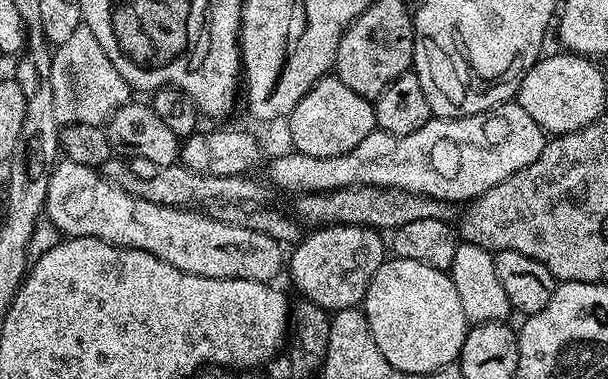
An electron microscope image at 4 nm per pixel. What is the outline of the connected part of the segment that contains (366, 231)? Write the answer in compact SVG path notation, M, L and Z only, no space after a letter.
M327 224L314 230L317 231L310 231L302 242L292 249L294 252L292 256L290 253L287 260L287 272L290 272L296 288L302 293L300 295L328 312L359 306L367 294L377 268L387 258L387 244L382 233L374 227L341 224Z

